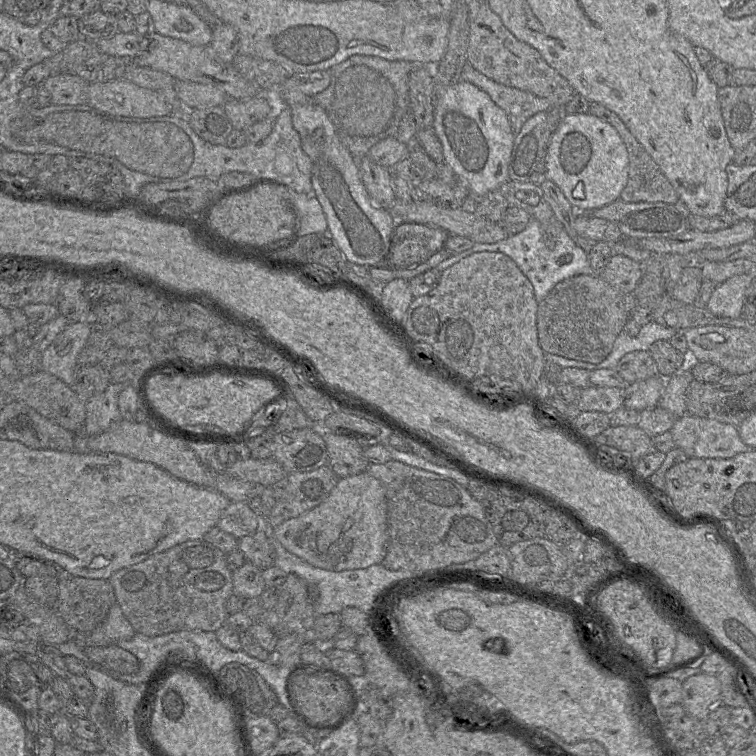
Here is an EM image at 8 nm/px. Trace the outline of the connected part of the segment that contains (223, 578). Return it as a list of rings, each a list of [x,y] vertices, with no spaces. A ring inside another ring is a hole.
[[[195,539],[122,568],[108,580],[135,632],[155,637],[181,630],[217,631],[229,616],[226,603],[233,594],[232,572],[225,553],[204,539]]]

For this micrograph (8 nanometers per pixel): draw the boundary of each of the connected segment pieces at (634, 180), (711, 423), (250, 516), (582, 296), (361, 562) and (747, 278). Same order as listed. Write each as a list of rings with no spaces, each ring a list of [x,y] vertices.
[[[591,102],[588,113],[607,121],[615,127],[627,147],[629,156],[628,181],[620,194],[620,200],[625,202],[666,202],[668,204],[675,204],[679,201],[678,193],[664,175],[659,165],[633,136],[616,113],[596,102]]]
[[[685,414],[675,421],[669,431],[676,447],[682,449],[689,458],[726,459],[750,450],[741,440],[738,427],[717,420]]]
[[[231,502],[221,513],[217,526],[240,539],[262,529],[262,520],[246,502]]]
[[[599,273],[570,277],[557,283],[538,303],[539,344],[545,354],[598,364],[611,352],[634,306],[635,298],[631,293],[613,287]]]
[[[367,471],[341,478],[326,500],[277,525],[273,535],[289,552],[325,570],[339,572],[382,563],[389,543],[386,489]]]
[[[755,273],[740,274],[718,284],[705,308],[719,317],[742,317],[744,296],[754,278]]]

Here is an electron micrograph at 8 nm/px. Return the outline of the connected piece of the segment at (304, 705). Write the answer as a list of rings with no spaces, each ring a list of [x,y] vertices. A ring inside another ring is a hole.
[[[300,671],[292,678],[290,690],[297,707],[312,723],[337,724],[356,706],[349,688],[328,674]]]

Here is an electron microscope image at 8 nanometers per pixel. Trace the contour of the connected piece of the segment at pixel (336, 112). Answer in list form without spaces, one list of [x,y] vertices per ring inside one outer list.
[[[354,55],[329,70],[329,86],[311,101],[325,110],[350,154],[361,158],[383,138],[396,137],[399,122],[409,110],[409,75],[419,65],[423,64]]]

